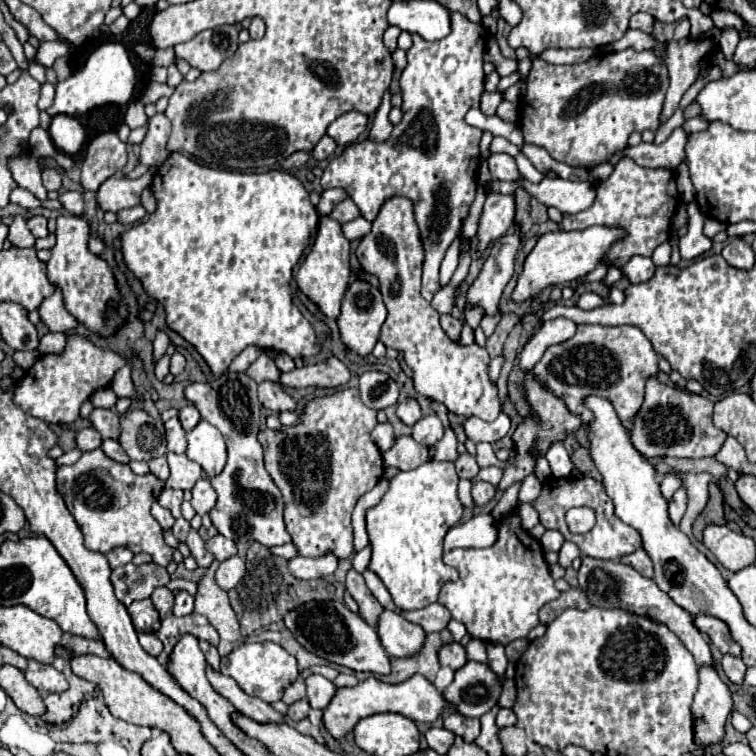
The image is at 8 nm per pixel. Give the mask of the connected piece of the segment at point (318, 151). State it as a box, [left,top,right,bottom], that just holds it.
[313,136,337,160]

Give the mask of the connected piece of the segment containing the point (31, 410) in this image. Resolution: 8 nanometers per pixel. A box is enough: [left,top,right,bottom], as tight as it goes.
[13,334,129,424]

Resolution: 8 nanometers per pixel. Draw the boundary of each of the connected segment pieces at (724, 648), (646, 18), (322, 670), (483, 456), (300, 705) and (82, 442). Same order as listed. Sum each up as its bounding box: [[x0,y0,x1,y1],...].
[[693,616,741,656],[629,12,653,32],[299,665,338,681],[476,443,515,468],[287,700,311,720],[77,428,103,452]]

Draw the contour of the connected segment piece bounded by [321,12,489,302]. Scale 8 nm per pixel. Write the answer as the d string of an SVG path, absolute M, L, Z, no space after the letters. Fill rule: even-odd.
M453 12L451 34L427 42L413 36L413 46L407 50L407 68L401 74L399 86L403 96L403 118L383 142L363 140L349 144L335 156L323 176L321 186L343 188L361 210L361 216L373 222L385 200L403 196L415 204L415 222L423 240L423 288L421 296L429 302L441 288L439 264L453 238L461 234L461 222L469 212L477 192L479 170L479 140L481 130L465 124L469 108L479 106L483 94L483 52L489 32L481 24L469 22L463 14Z

